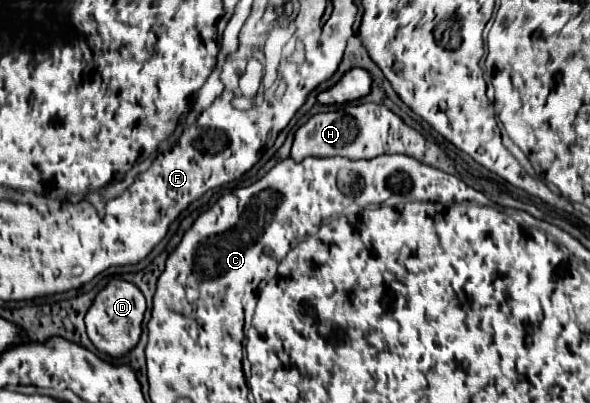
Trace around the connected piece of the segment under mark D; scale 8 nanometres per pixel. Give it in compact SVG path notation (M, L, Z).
M113 278L103 290L99 290L99 294L95 296L95 300L85 316L87 334L101 352L119 358L139 342L143 314L145 314L145 298L143 298L141 290L131 282Z

